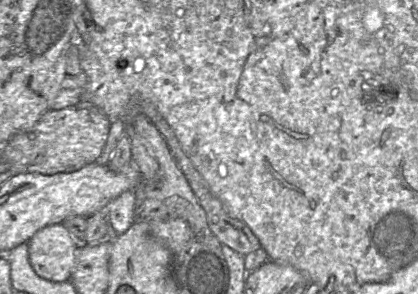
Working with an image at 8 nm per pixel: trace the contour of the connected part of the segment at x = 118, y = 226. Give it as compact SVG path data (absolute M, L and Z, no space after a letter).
M125 191L113 199L105 208L110 235L118 236L126 232L135 222L135 193Z

